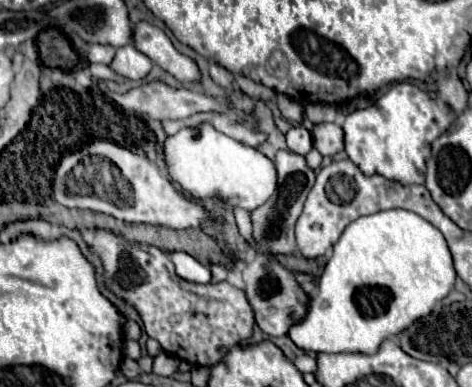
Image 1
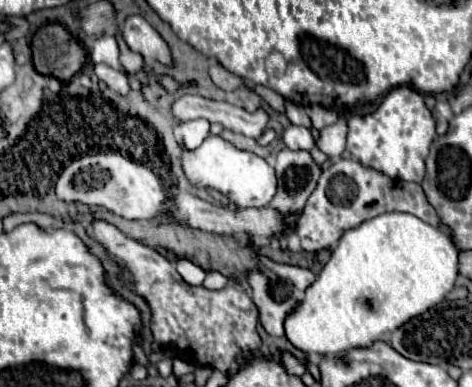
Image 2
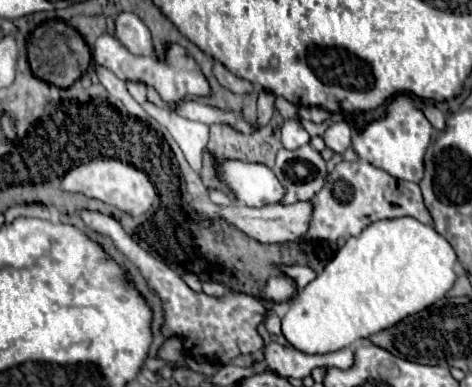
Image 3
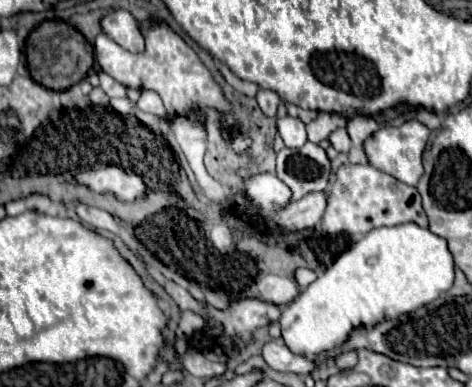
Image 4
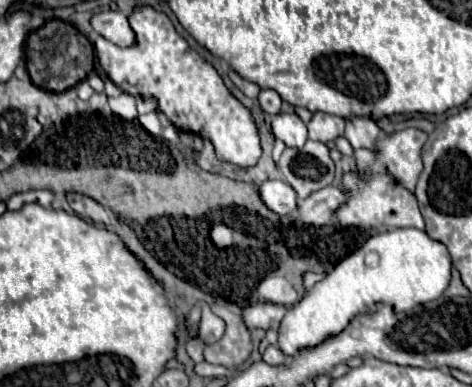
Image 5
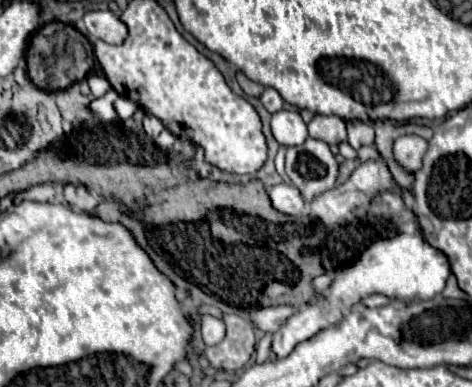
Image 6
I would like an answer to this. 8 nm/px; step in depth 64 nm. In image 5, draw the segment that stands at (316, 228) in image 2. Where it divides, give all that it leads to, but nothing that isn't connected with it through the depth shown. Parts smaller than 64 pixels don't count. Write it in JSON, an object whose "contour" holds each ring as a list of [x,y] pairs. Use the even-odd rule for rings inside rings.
{"contour":[[[358,170],[344,172],[340,190],[348,194],[348,200],[334,212],[336,226],[356,226],[362,230],[406,228],[406,226],[420,230],[424,228],[424,218],[418,210],[416,196],[386,172],[358,172]]]}

